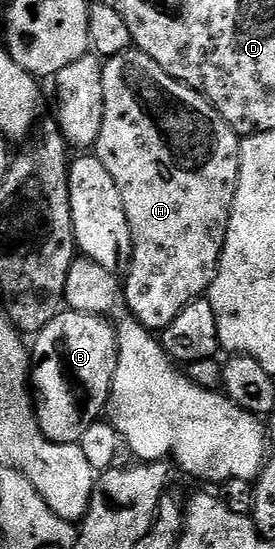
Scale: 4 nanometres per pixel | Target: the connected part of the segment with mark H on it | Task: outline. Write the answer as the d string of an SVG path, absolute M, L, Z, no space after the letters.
M127 49L121 51L118 55L111 55L103 62L102 65L102 85L104 87L104 115L102 117L102 124L100 125L100 135L96 144L96 154L98 160L104 165L104 169L108 169L108 173L112 173L112 181L116 183L116 189L120 191L120 201L124 205L124 213L128 221L128 229L130 230L130 246L128 248L128 259L130 255L130 268L126 271L126 279L124 275L124 294L126 296L126 309L129 314L134 316L134 320L142 323L149 331L160 333L172 321L176 321L178 314L188 306L189 303L195 303L197 299L203 298L209 292L214 274L218 271L218 259L222 255L222 242L226 236L226 226L230 220L230 205L234 200L234 186L238 183L238 144L240 137L234 132L229 125L221 119L216 113L216 109L209 103L202 95L196 94L188 85L184 85L180 81L176 81L168 73L164 73L164 69L160 69L160 65L156 65L156 61L152 61L152 57L148 57L137 49Z

